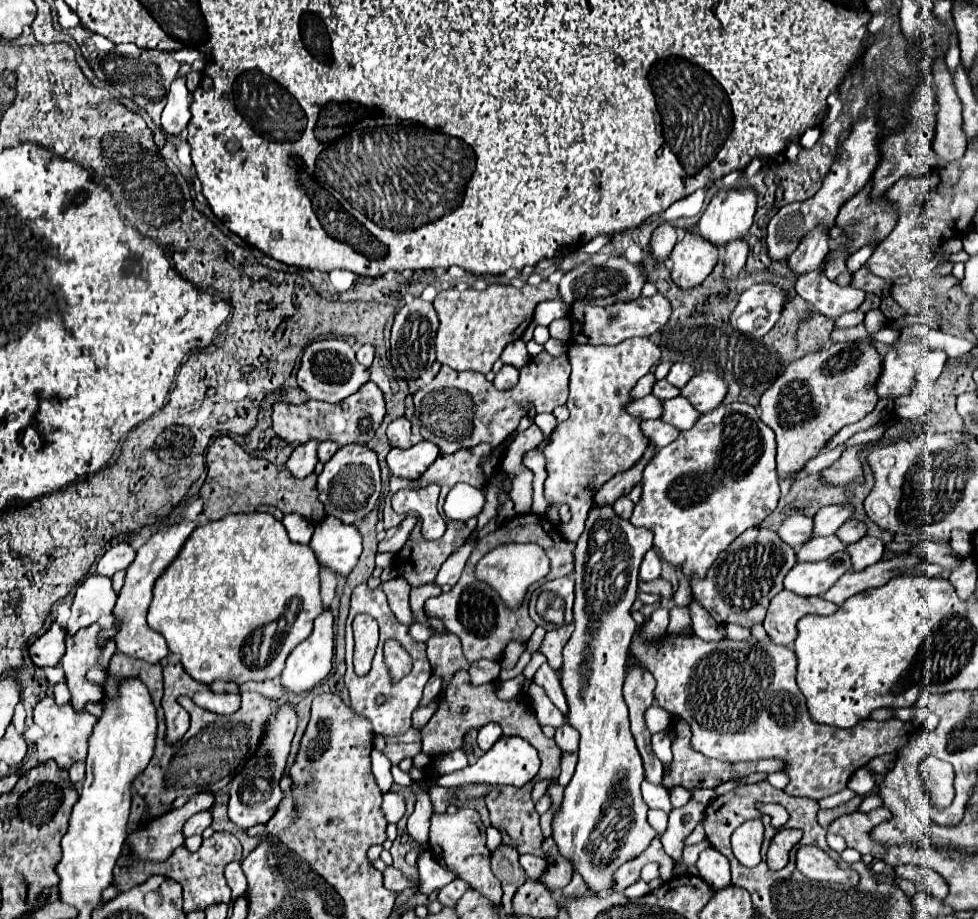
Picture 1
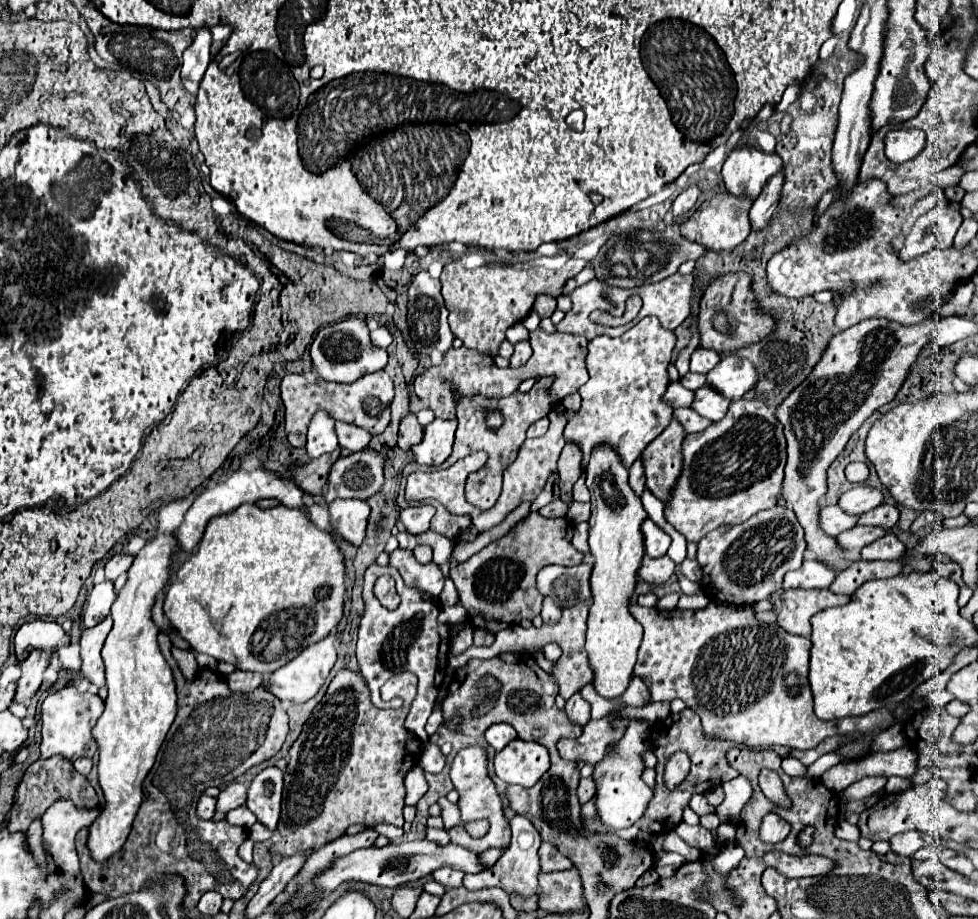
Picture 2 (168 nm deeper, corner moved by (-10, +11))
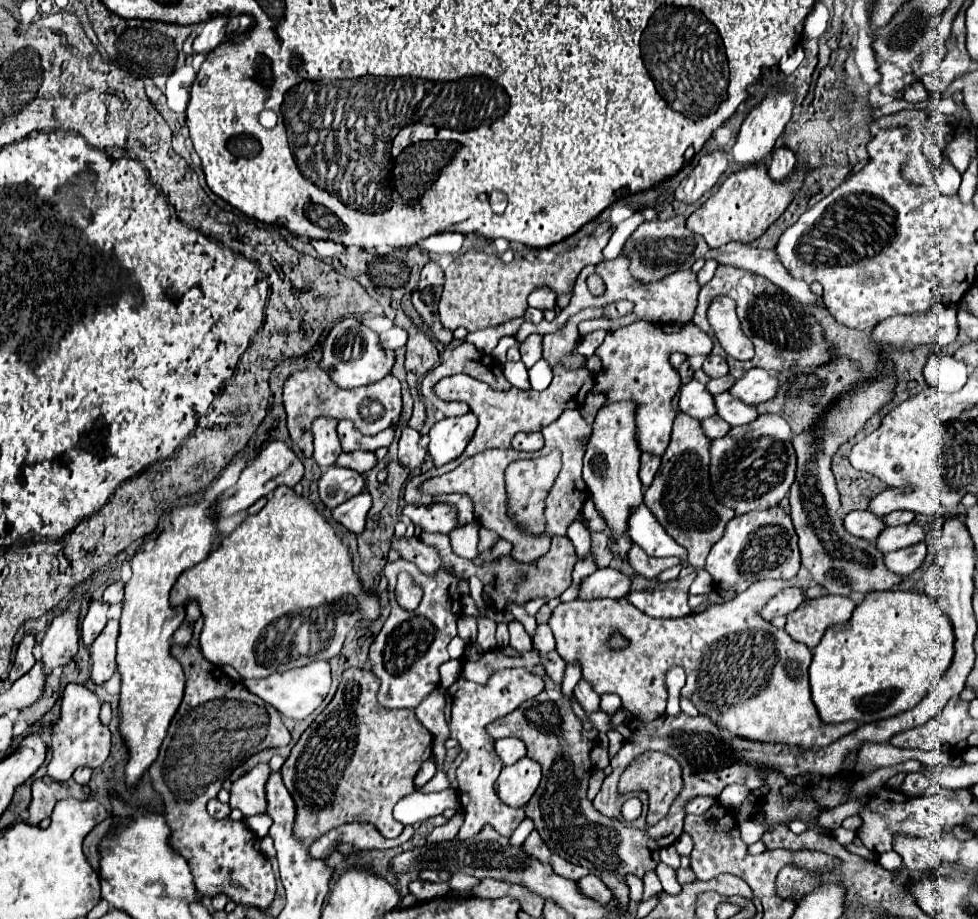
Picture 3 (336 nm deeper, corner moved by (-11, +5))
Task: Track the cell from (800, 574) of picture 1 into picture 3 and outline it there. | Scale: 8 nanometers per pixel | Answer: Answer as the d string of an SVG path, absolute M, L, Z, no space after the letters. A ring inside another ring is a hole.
M783 589L773 599L769 599L765 603L765 607L759 611L759 615L765 621L771 621L773 617L781 617L781 615L795 611L801 603L803 603L803 591L801 589Z

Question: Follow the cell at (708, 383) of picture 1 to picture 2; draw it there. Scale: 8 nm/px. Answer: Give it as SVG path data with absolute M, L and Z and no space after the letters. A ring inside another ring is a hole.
M736 355L722 357L718 365L706 375L708 385L718 393L722 393L724 397L728 397L730 401L750 391L756 385L756 377L758 375L750 365L750 361L740 359Z

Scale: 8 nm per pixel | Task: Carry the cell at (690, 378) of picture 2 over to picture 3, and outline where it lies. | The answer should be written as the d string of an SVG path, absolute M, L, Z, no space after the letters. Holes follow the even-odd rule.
M725 375L725 377L719 377L719 379L711 379L711 381L707 383L707 389L709 389L713 395L719 395L719 393L729 391L733 385L735 385L735 377Z

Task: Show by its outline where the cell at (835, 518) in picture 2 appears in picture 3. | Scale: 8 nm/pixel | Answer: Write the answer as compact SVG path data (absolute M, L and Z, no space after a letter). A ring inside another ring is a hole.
M851 511L843 517L843 523L851 535L869 541L875 541L881 535L881 531L887 529L883 519L871 511Z

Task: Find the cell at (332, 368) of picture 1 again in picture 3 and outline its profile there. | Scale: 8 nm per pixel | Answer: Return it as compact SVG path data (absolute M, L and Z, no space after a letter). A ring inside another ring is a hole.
M349 317L339 321L327 335L323 343L323 359L321 365L331 373L331 379L341 389L353 389L363 387L369 383L375 383L383 379L387 373L391 373L391 367L395 363L395 351L385 351L379 343L379 335L365 327L361 321Z

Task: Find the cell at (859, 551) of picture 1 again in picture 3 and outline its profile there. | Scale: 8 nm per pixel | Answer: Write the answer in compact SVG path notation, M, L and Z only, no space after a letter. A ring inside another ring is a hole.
M917 543L899 551L885 553L887 569L897 575L911 575L923 565L925 557L927 557L927 543Z

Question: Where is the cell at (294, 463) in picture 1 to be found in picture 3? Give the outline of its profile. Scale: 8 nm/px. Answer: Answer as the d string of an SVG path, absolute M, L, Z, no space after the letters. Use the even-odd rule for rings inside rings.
M323 417L313 423L313 435L315 435L313 459L317 461L319 467L335 465L337 457L341 455L341 443L335 427L337 427L337 421L323 419Z

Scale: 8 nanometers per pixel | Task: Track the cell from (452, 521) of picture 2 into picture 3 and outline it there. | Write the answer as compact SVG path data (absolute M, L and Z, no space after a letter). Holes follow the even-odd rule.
M561 363L555 365L553 369L553 381L551 385L537 393L533 389L529 391L521 391L517 387L511 387L509 391L497 391L497 389L491 389L489 385L469 377L469 375L453 375L453 377L447 377L443 379L443 383L439 383L439 387L435 387L435 393L443 399L451 399L451 401L465 401L471 411L479 417L479 427L471 439L471 443L467 445L467 449L463 451L463 455L459 455L457 459L453 459L451 463L447 465L441 465L441 467L431 467L429 471L417 475L415 479L411 479L407 483L407 489L405 489L405 501L407 503L431 503L431 501L441 501L441 503L451 503L457 507L459 511L459 523L471 523L475 517L473 517L473 501L467 497L467 495L435 495L431 499L427 499L427 495L421 491L421 485L431 479L431 477L439 477L447 471L453 471L455 467L459 467L467 457L473 457L485 449L491 449L491 447L499 447L499 449L507 449L509 447L509 441L513 439L515 433L519 431L541 431L543 427L551 425L553 421L559 419L559 415L569 407L571 401L577 399L579 391L583 385L589 387L589 381L591 381L591 387L593 387L593 373L587 371L587 367L579 367L579 369L569 369L569 367L563 367Z

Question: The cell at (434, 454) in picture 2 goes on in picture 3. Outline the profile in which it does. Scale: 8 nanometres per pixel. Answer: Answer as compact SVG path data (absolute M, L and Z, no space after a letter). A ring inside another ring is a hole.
M471 411L459 417L445 417L437 421L429 431L429 453L433 457L433 465L439 467L457 459L469 445L475 429L477 417Z

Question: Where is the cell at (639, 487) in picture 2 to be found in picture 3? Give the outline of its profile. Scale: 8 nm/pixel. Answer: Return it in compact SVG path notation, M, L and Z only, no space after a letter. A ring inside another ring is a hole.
M643 453L641 455L641 471L639 471L639 477L641 477L641 483L645 487L651 485L653 477L655 477L655 471L659 469L661 465L661 457L653 455L653 453Z

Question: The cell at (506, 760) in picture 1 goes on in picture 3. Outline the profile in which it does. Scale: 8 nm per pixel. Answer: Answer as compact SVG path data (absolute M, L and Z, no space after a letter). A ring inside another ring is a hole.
M525 757L515 765L503 767L497 779L497 795L507 807L525 807L533 797L541 781L541 767L533 759Z

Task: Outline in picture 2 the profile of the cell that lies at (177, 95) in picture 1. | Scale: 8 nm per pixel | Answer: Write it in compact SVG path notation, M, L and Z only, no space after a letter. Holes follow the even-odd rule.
M198 29L192 45L184 51L182 63L182 79L186 81L202 81L202 75L210 63L210 29Z

